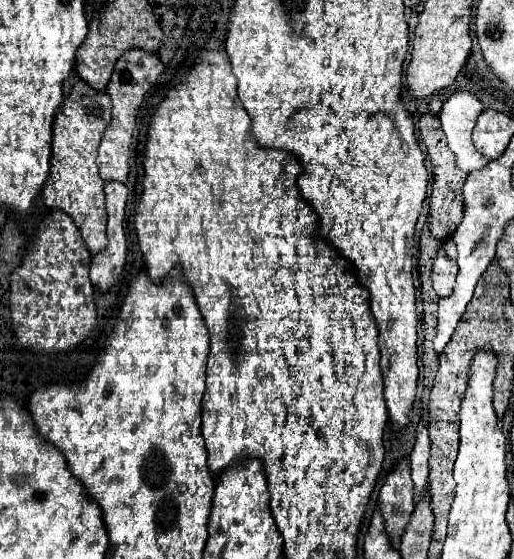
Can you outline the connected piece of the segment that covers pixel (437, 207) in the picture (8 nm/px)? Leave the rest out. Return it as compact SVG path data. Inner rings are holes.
M423 114L419 120L419 132L421 138L427 146L429 152L429 160L431 160L431 168L433 168L433 190L431 190L431 206L429 206L429 228L433 232L433 236L443 242L447 240L455 228L461 224L463 220L463 196L461 196L461 188L467 180L467 172L457 168L457 160L453 156L453 152L449 152L447 148L447 138L441 130L441 122L439 116L433 114Z

